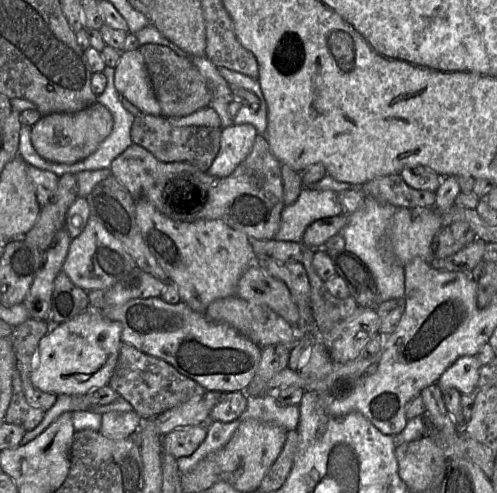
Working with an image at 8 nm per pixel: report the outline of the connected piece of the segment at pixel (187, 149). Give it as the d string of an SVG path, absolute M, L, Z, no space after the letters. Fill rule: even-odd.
M140 113L134 118L131 138L133 143L151 152L161 162L186 161L207 172L220 149L221 130L208 126L175 127L163 115Z

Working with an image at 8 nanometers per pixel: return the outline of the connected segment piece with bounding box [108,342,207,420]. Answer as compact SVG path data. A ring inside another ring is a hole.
M123 342L117 365L108 384L132 405L142 420L153 419L192 397L204 396L207 392L203 386L180 373L165 360Z

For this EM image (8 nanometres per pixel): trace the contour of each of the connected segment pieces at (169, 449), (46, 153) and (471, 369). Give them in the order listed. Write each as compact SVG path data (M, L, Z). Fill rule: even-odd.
M208 422L178 427L162 436L162 450L176 459L189 456L205 440L207 432Z
M96 101L76 113L52 113L41 118L31 126L31 142L36 152L53 163L71 165L86 159L94 153L108 137L114 125L111 112Z
M462 356L443 372L437 385L442 392L455 388L461 394L474 393L478 389L481 367L476 356Z

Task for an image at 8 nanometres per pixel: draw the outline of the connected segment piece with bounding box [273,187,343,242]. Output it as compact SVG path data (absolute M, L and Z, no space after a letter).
M303 187L297 200L285 206L280 227L273 239L301 242L306 228L316 220L343 213L338 193Z

